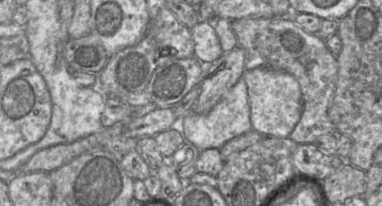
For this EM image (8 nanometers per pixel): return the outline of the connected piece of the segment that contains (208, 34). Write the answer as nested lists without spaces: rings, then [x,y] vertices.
[[[200,21],[191,30],[194,56],[202,63],[213,63],[223,55],[213,21]]]

